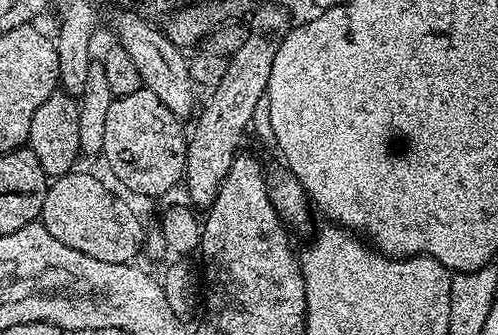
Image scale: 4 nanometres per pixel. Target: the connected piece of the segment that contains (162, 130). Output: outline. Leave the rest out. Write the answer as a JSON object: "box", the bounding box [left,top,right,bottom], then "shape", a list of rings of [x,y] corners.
{"box":[103,86,187,197],"shape":[[[143,86],[135,90],[135,94],[114,98],[111,110],[107,110],[107,127],[103,130],[103,160],[109,163],[114,178],[137,196],[165,197],[167,190],[182,183],[185,174],[187,128],[181,124],[184,124],[182,117],[169,110],[150,88]]]}

